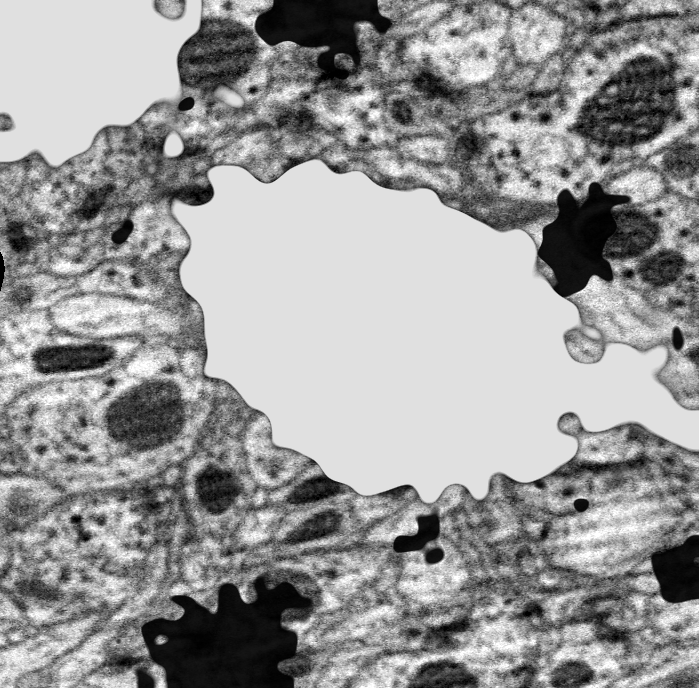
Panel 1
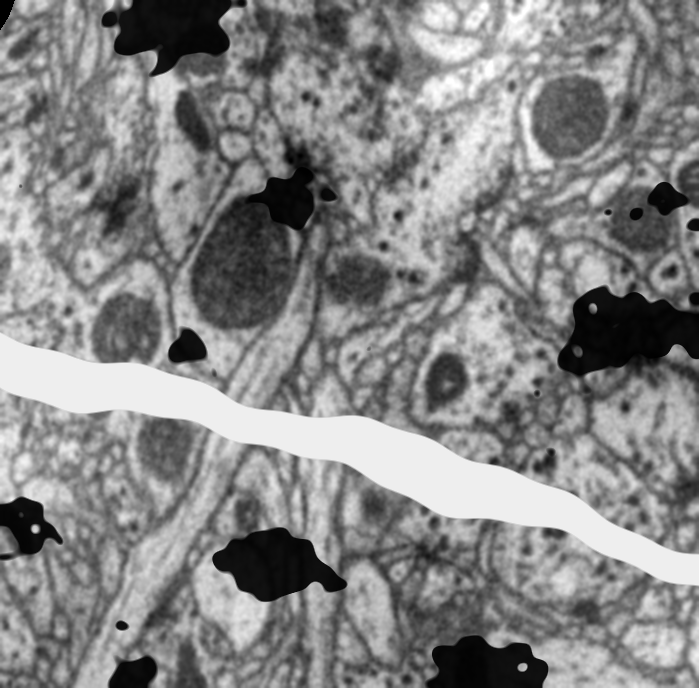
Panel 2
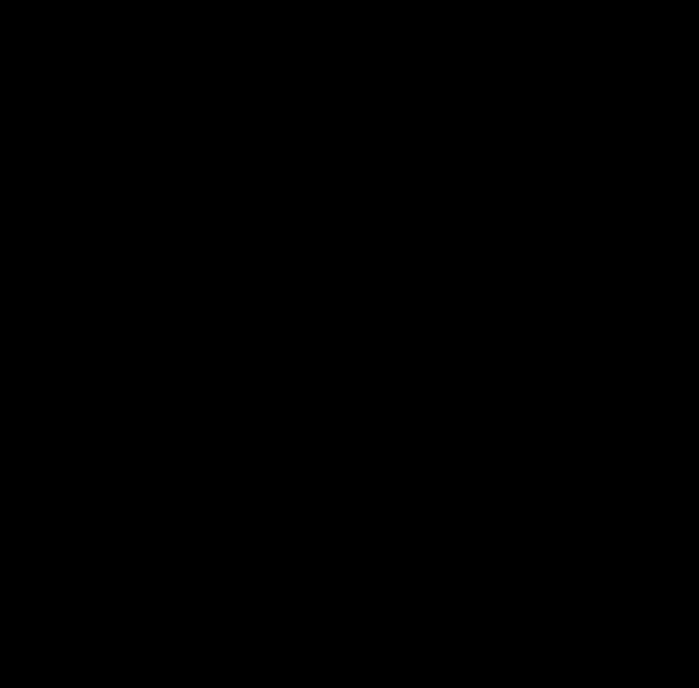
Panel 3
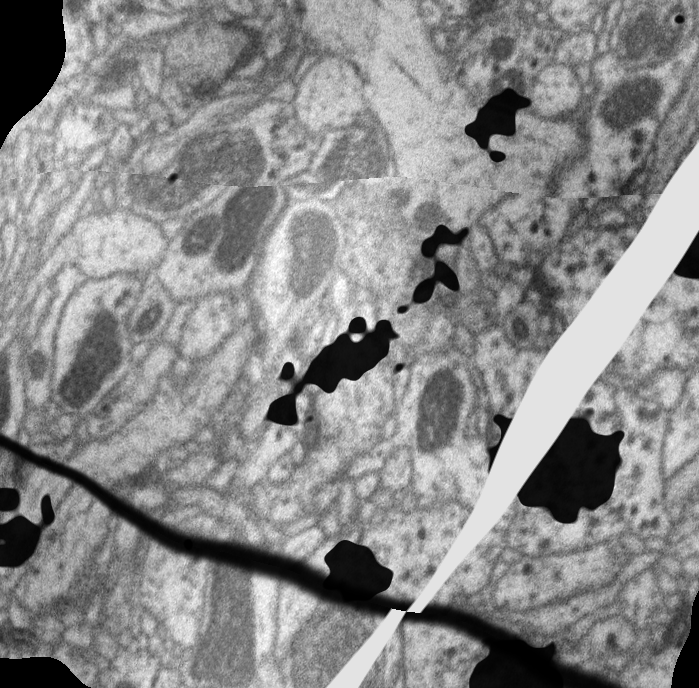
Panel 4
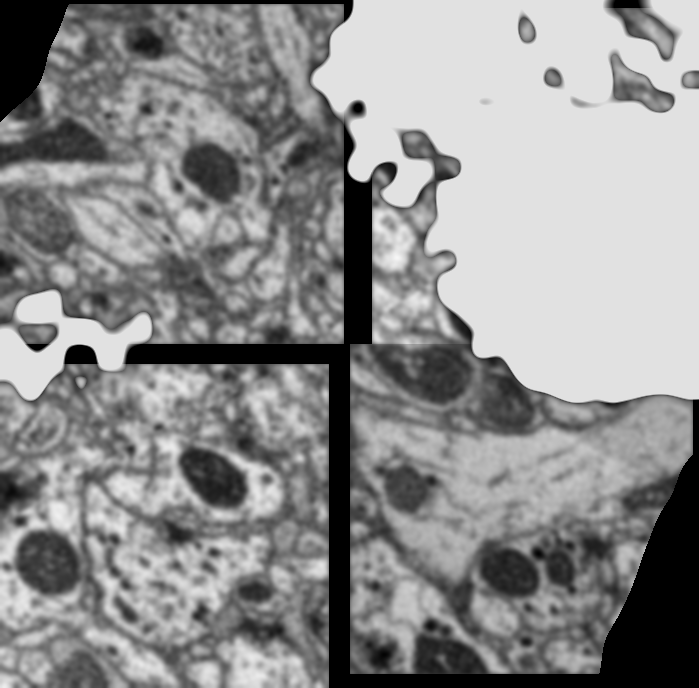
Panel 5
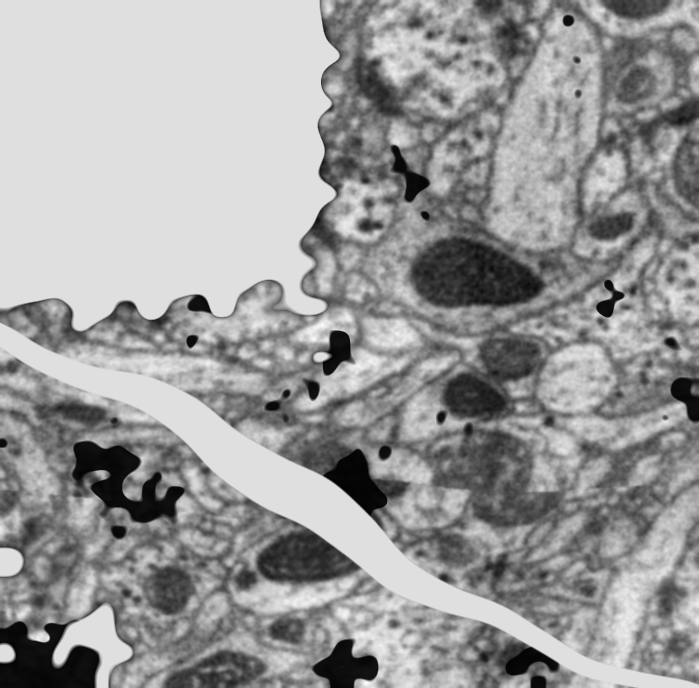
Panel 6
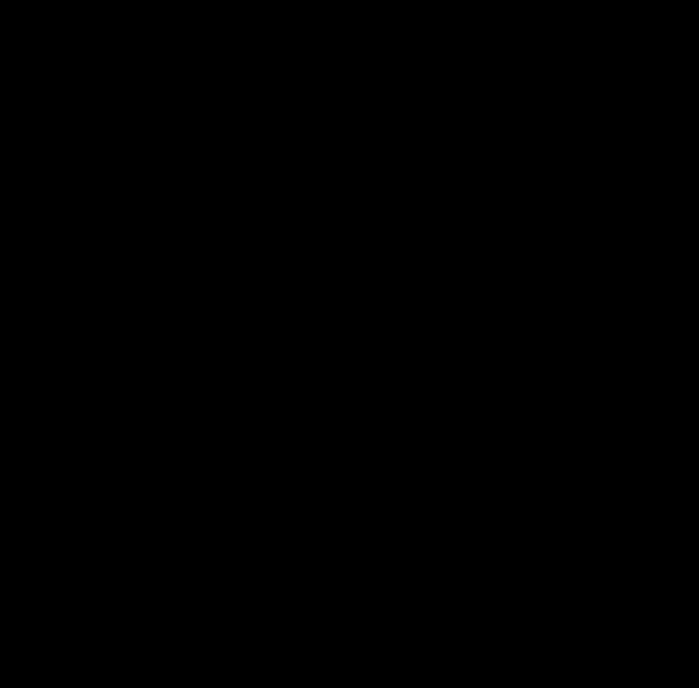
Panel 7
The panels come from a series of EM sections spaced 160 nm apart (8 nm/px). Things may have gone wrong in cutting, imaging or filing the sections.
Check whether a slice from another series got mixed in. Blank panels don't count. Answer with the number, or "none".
none

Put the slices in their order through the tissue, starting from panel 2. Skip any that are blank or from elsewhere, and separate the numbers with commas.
2, 6, 4, 5, 1

